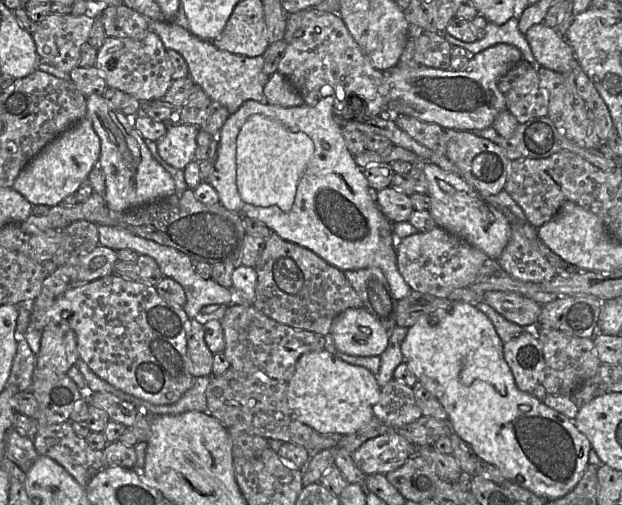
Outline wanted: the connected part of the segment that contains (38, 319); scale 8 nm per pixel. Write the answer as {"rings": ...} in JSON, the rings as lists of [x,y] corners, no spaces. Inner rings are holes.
{"rings":[[[111,274],[67,290],[46,312],[33,310],[29,330],[43,331],[49,324],[68,326],[76,335],[79,359],[99,378],[151,404],[169,405],[176,403],[195,379],[190,373],[187,355],[188,322],[189,317],[184,308],[166,302],[157,293],[155,286]]]}

